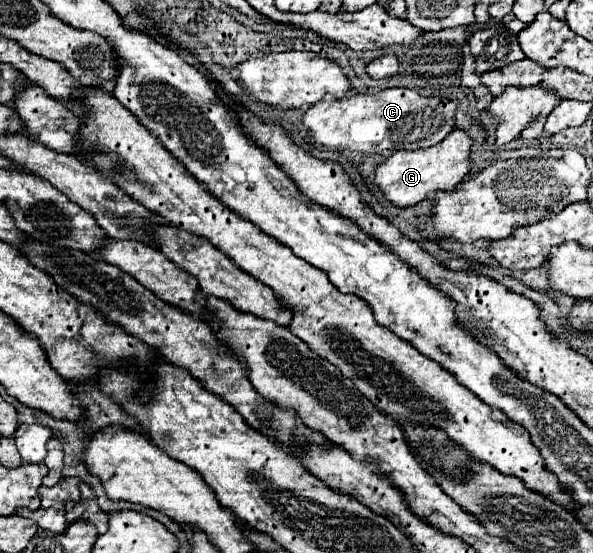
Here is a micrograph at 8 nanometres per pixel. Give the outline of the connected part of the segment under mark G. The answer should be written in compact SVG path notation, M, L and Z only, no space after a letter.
M453 130L441 144L435 144L433 148L413 152L399 150L375 168L375 184L381 188L387 200L401 208L413 206L439 190L451 192L471 172L471 146L473 140L465 130Z

